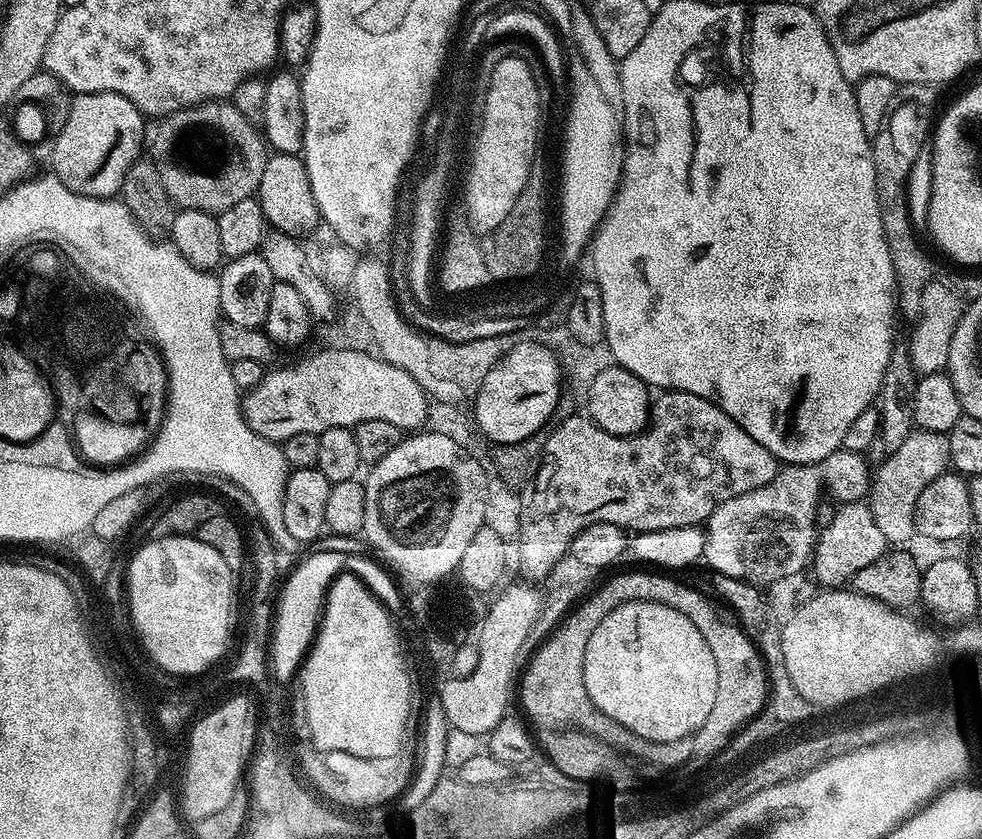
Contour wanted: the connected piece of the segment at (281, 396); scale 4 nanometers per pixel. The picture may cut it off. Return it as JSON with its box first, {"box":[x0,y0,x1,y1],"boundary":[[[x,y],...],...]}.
{"box":[243,346,430,442],"boundary":[[[351,346],[345,348],[324,348],[289,368],[280,368],[277,372],[265,371],[258,383],[243,393],[243,420],[250,430],[257,432],[262,438],[282,442],[294,434],[314,434],[331,428],[355,429],[356,425],[370,418],[382,418],[386,422],[394,422],[401,430],[408,430],[411,424],[430,413],[430,397],[418,381],[409,372],[396,366],[390,366],[384,360],[371,356],[368,352],[360,352]]]}

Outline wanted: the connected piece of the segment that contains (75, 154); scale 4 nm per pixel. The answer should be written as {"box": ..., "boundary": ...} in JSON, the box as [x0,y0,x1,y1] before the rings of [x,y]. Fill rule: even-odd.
{"box":[52,92,145,198],"boundary":[[[82,92],[71,97],[66,126],[55,133],[56,149],[52,152],[52,164],[57,180],[80,196],[112,198],[123,189],[124,179],[133,171],[132,163],[140,156],[140,143],[145,143],[145,117],[126,97],[113,92]]]}

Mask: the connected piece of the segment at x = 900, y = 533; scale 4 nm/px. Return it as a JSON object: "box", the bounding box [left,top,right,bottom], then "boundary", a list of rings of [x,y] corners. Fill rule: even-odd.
{"box":[866,430,949,546],"boundary":[[[914,430],[898,450],[889,453],[880,468],[875,469],[866,500],[874,524],[889,545],[904,546],[915,537],[914,505],[919,495],[935,478],[949,469],[949,442],[945,433]]]}

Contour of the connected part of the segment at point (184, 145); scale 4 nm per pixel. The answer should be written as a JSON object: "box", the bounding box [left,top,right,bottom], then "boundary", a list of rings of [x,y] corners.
{"box":[151,102,269,214],"boundary":[[[209,102],[183,108],[159,121],[156,133],[151,133],[152,164],[160,189],[177,209],[219,214],[230,210],[234,202],[249,199],[259,189],[264,163],[269,153],[255,125],[240,113],[232,102]]]}

